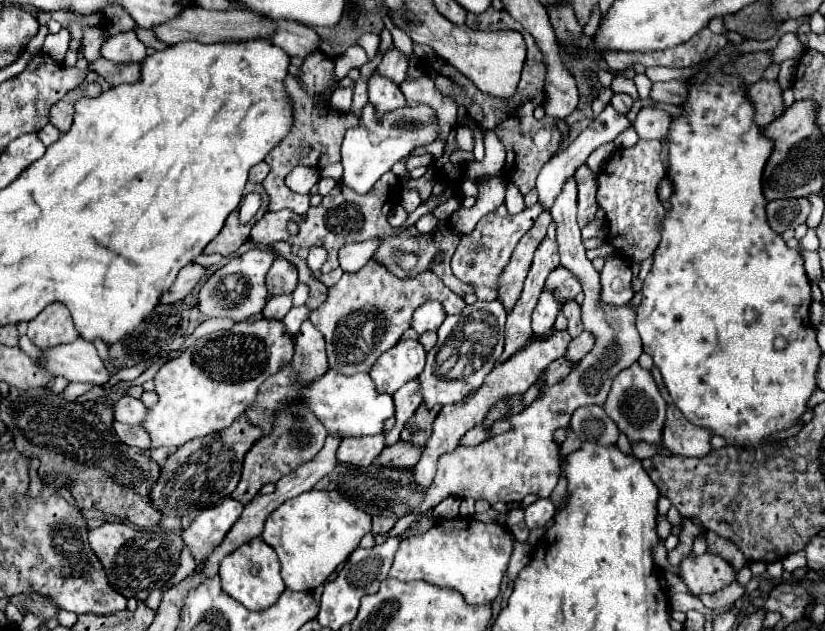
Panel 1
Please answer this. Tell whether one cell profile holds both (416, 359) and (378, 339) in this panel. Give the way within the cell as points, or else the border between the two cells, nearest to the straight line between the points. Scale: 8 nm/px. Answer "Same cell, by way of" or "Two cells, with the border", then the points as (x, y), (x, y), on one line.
Two cells, with the border (369, 372), (371, 372), (377, 359), (391, 349), (391, 347), (394, 347), (401, 339)

